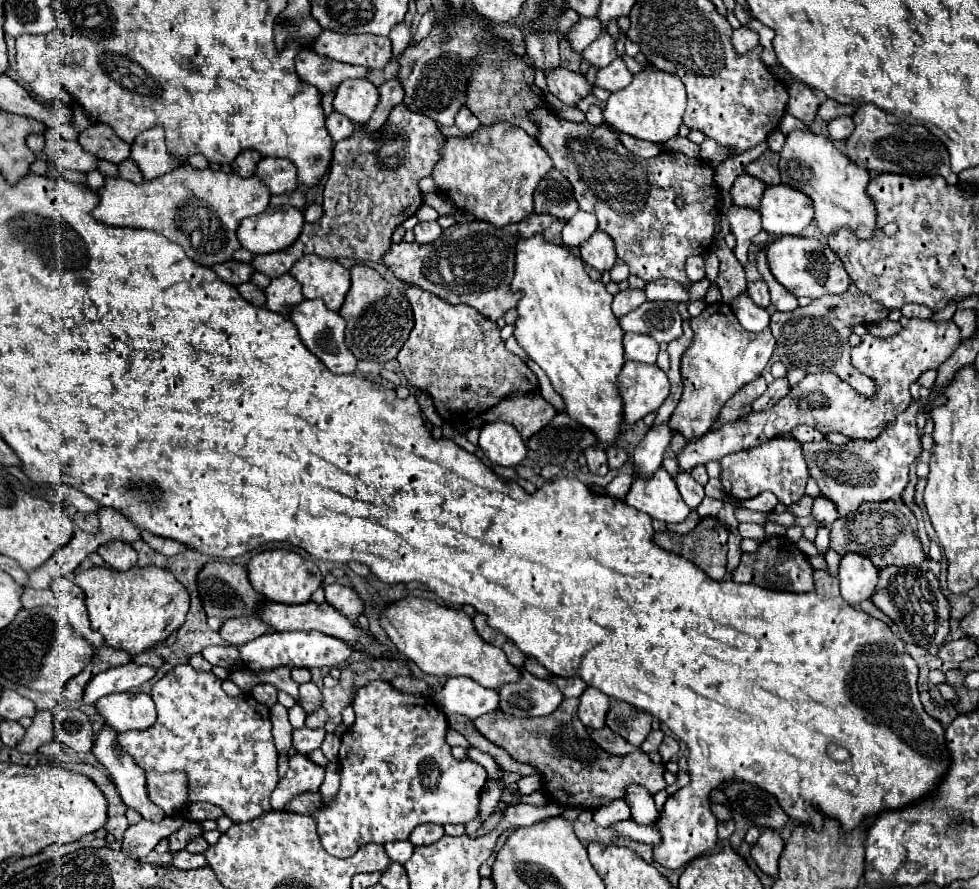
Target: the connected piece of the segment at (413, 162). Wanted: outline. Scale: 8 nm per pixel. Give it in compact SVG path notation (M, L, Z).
M398 104L392 110L380 134L374 134L372 138L364 138L364 134L360 134L360 128L356 128L352 138L346 138L344 142L338 142L334 146L332 170L324 186L322 218L316 222L306 222L300 238L292 246L288 246L288 250L254 256L252 260L254 268L270 278L278 278L280 274L286 274L302 254L316 254L332 260L352 258L358 262L382 262L384 254L392 246L394 228L400 226L406 218L414 216L414 212L422 206L422 192L418 188L418 182L432 174L434 166L442 158L440 156L442 146L444 146L444 136L438 130L438 124L432 122L430 118L424 118L422 114L412 114L412 110L408 110L404 104Z

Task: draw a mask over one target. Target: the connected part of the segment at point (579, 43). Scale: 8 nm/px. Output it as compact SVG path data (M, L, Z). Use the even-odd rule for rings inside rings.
M580 16L580 20L572 26L566 38L574 52L582 52L592 40L596 40L596 28L592 28L592 18Z

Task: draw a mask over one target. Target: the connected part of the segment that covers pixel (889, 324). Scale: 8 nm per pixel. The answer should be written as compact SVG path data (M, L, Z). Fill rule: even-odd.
M892 320L874 322L874 324L868 324L866 328L868 328L868 332L870 332L872 336L880 336L880 338L888 338L888 336L892 336L892 334L896 334L896 332L902 330L900 322L892 322Z

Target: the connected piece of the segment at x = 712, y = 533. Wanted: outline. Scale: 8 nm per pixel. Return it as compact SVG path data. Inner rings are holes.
M702 522L690 534L674 534L674 532L658 532L654 536L654 544L660 548L684 556L700 570L706 572L712 580L724 580L726 576L726 540L728 532L716 522L714 526Z

